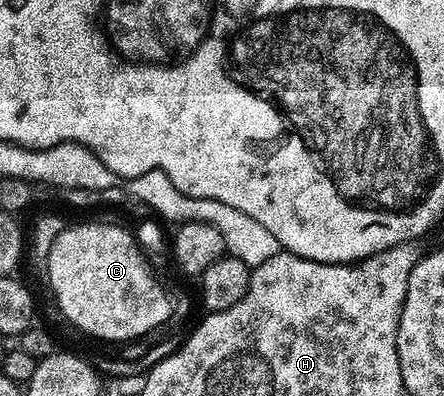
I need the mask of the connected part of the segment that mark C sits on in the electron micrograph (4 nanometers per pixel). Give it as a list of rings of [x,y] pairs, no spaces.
[[[74,224],[66,226],[51,244],[47,256],[46,276],[50,288],[58,299],[58,308],[79,328],[90,336],[99,336],[102,342],[137,341],[145,332],[158,328],[170,319],[172,300],[166,297],[160,281],[150,269],[147,253],[139,247],[135,233],[118,224]]]

